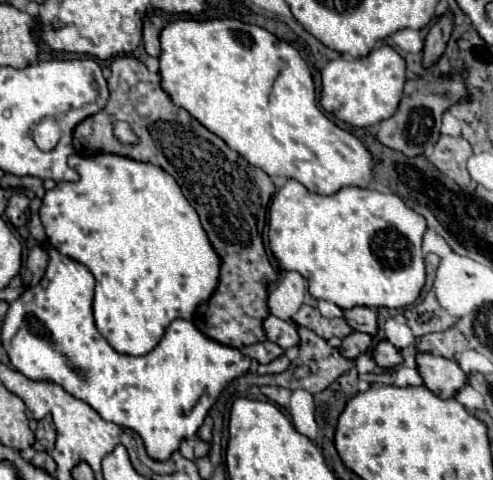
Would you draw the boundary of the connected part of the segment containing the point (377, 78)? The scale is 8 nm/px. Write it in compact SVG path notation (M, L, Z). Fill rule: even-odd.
M390 46L372 50L360 60L336 58L326 64L322 70L322 98L320 104L326 112L332 112L336 118L350 126L368 128L386 118L390 118L402 98L402 88L406 82L406 62Z

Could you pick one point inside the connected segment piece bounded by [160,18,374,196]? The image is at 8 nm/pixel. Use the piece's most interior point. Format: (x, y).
(202, 64)

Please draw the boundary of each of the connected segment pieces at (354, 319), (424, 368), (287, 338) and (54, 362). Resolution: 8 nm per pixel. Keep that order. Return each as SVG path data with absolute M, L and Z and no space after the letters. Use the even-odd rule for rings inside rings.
M356 306L352 310L344 310L344 318L358 332L366 332L370 336L378 332L378 312L372 308Z
M418 354L418 370L424 386L440 398L454 398L456 392L468 384L468 374L458 362L436 354Z
M272 314L264 320L264 330L266 330L266 336L272 342L276 342L282 350L288 350L292 346L298 346L298 342L300 342L296 324L284 322L284 320L280 320L280 318L272 316Z
M48 248L48 254L50 254L50 262L40 284L26 290L18 300L10 304L10 306L24 306L20 310L14 310L14 318L20 318L18 332L14 334L10 346L6 348L14 370L22 372L30 380L36 380L36 382L46 380L46 382L54 382L62 386L74 398L80 398L86 404L90 404L104 420L138 432L152 460L160 460L160 462L168 460L172 452L178 450L180 440L190 438L198 432L210 408L226 386L238 376L248 372L251 365L250 358L240 354L240 350L236 348L216 344L216 340L204 336L188 320L174 320L166 328L166 334L160 340L160 344L144 356L118 354L98 334L94 318L92 318L95 279L90 274L90 270L62 256L54 248Z

